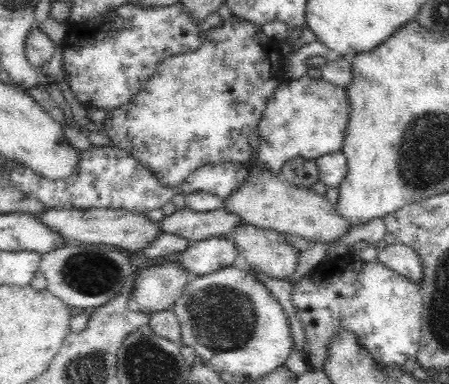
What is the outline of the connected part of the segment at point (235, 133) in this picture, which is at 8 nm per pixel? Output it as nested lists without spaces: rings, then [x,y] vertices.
[[[237,17],[235,22],[222,21],[221,26],[217,28],[208,28],[205,32],[205,38],[202,39],[201,46],[194,51],[174,54],[167,56],[157,63],[156,69],[151,76],[143,83],[138,93],[135,93],[127,104],[118,106],[117,108],[107,109],[106,117],[101,123],[103,131],[110,138],[110,142],[117,148],[121,148],[132,155],[132,158],[138,160],[145,167],[151,168],[151,171],[161,178],[161,183],[165,187],[175,188],[191,176],[191,173],[199,170],[203,165],[227,160],[231,162],[239,162],[247,164],[251,158],[251,147],[249,145],[249,135],[257,131],[258,120],[261,118],[263,109],[266,107],[267,101],[270,99],[271,93],[285,80],[285,73],[282,65],[283,55],[281,49],[278,48],[277,42],[268,37],[260,25],[253,24],[248,20]]]

